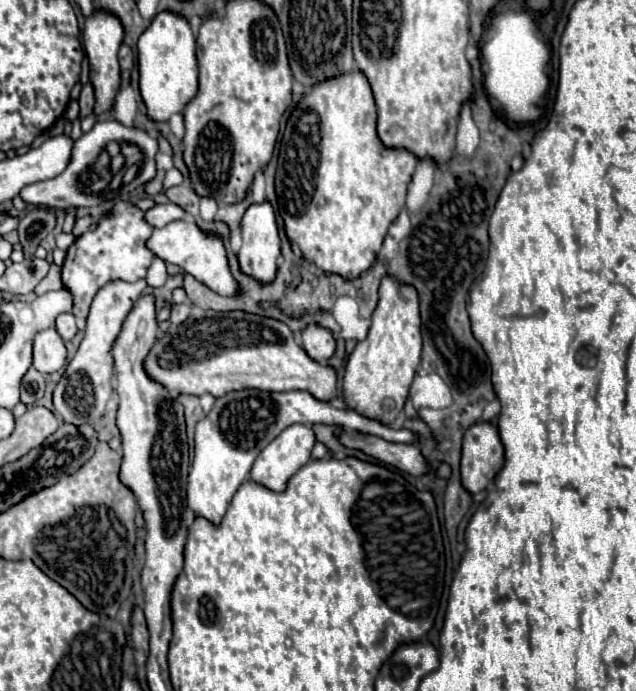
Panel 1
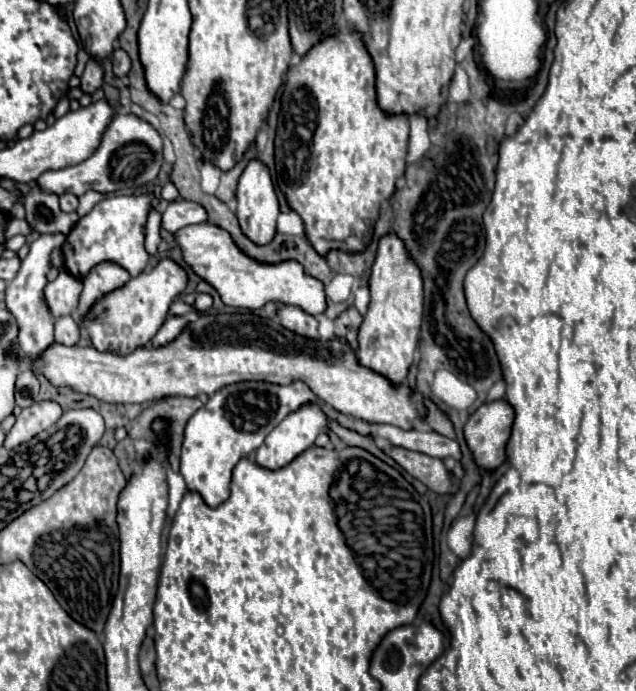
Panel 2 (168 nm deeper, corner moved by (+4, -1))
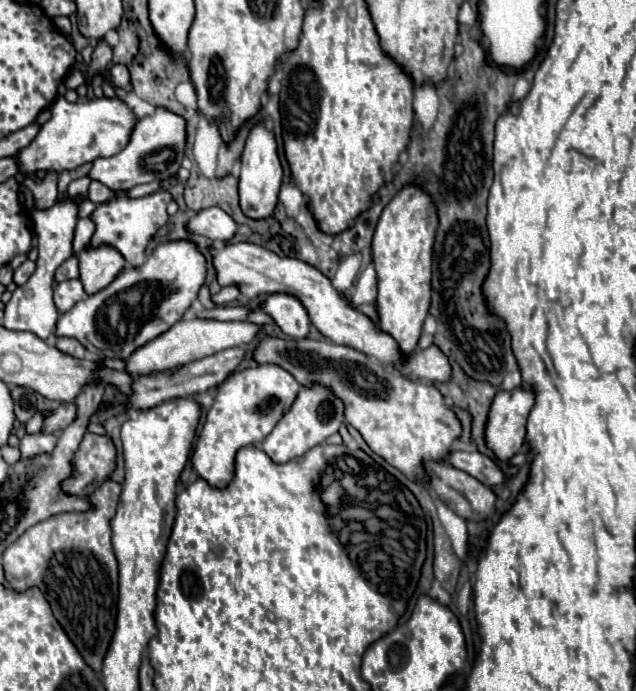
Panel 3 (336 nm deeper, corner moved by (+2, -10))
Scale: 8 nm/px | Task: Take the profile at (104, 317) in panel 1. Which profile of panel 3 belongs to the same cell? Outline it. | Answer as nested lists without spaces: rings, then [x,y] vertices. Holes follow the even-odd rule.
[[[112,246],[100,248],[84,248],[80,254],[80,282],[86,294],[96,294],[96,290],[104,290],[120,270],[124,270],[126,260]]]

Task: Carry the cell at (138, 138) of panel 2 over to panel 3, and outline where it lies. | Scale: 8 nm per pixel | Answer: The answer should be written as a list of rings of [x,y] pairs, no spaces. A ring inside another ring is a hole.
[[[158,108],[154,116],[146,116],[136,122],[130,142],[122,152],[110,158],[98,158],[92,162],[88,172],[90,180],[98,180],[110,190],[130,190],[138,184],[166,180],[178,172],[178,162],[184,158],[186,144],[186,122],[182,116],[176,116],[164,108]]]

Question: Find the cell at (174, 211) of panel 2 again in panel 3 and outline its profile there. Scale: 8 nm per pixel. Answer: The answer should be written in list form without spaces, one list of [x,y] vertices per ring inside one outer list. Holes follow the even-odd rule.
[[[206,208],[196,212],[188,222],[186,230],[210,238],[212,242],[228,242],[236,234],[236,222],[222,208]]]

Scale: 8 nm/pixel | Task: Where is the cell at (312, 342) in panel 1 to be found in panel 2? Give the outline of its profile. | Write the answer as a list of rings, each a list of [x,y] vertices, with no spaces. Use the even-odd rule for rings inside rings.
[[[278,303],[278,319],[286,329],[292,329],[294,333],[304,335],[304,337],[318,339],[318,321],[314,315],[306,313],[304,309],[296,305]]]

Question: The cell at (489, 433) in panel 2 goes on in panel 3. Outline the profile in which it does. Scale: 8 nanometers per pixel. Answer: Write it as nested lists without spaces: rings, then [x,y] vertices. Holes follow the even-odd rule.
[[[522,388],[510,392],[500,390],[490,406],[484,440],[494,456],[502,462],[510,460],[524,446],[526,418],[534,404],[534,394]]]

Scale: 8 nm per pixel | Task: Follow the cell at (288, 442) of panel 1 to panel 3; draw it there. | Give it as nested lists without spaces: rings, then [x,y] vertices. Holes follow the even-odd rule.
[[[322,386],[302,388],[292,408],[282,416],[282,420],[264,440],[262,450],[272,458],[272,462],[288,462],[292,458],[304,456],[312,446],[322,444],[330,434],[338,432],[342,424],[342,410],[344,410],[342,402],[334,398],[328,392],[328,388],[322,388]]]

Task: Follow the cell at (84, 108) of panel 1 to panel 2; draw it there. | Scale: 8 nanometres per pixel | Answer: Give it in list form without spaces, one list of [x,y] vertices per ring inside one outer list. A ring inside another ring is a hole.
[[[90,59],[86,63],[84,75],[80,77],[80,87],[84,93],[94,93],[100,85],[102,85],[102,77],[104,77],[104,67],[102,61],[98,59]]]

